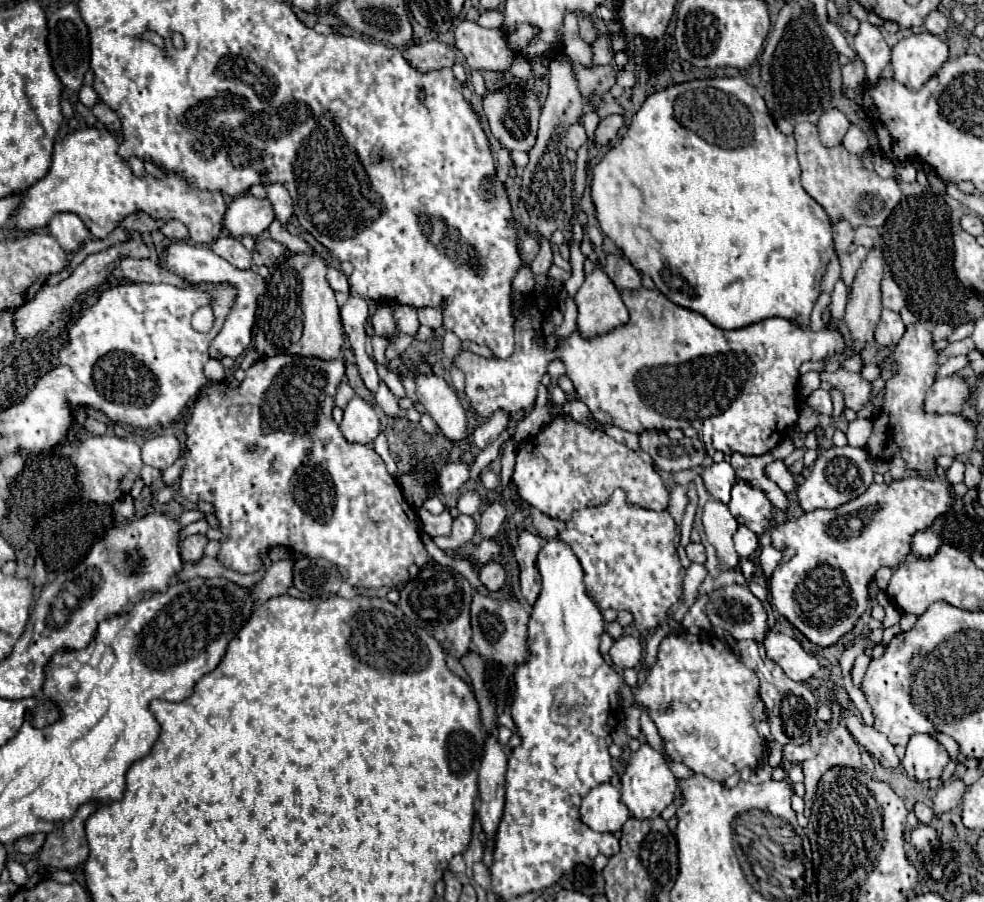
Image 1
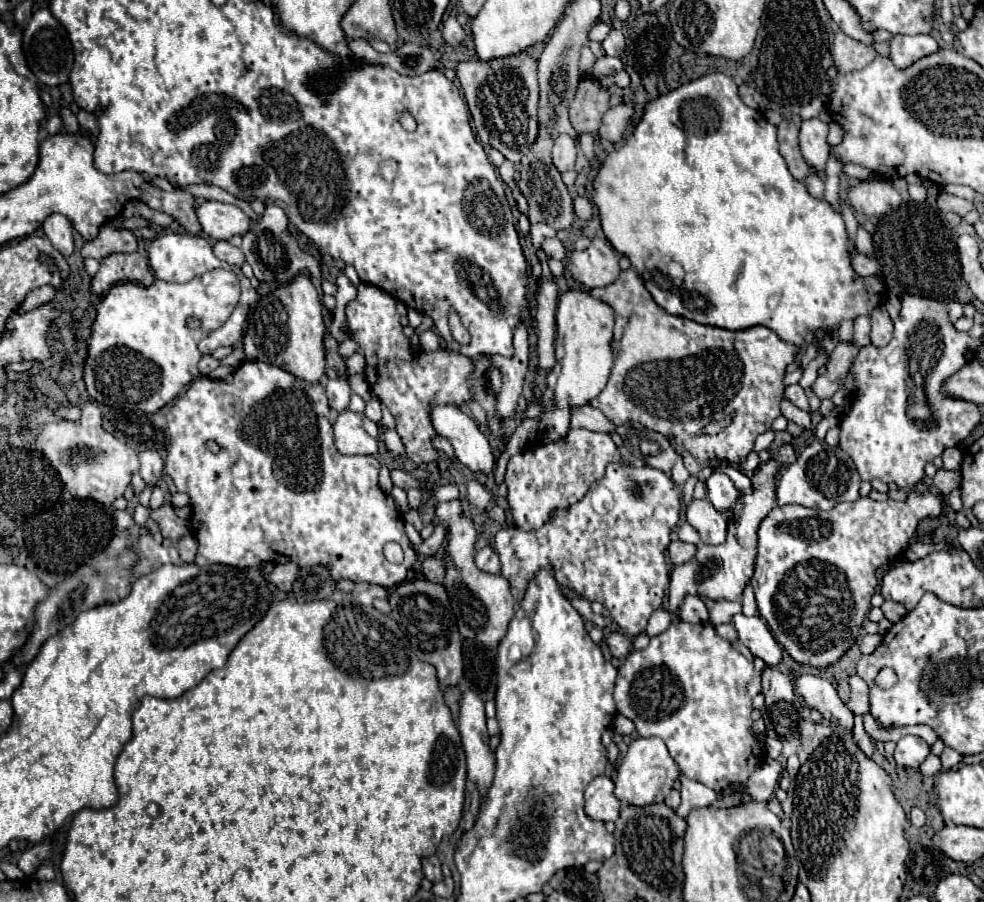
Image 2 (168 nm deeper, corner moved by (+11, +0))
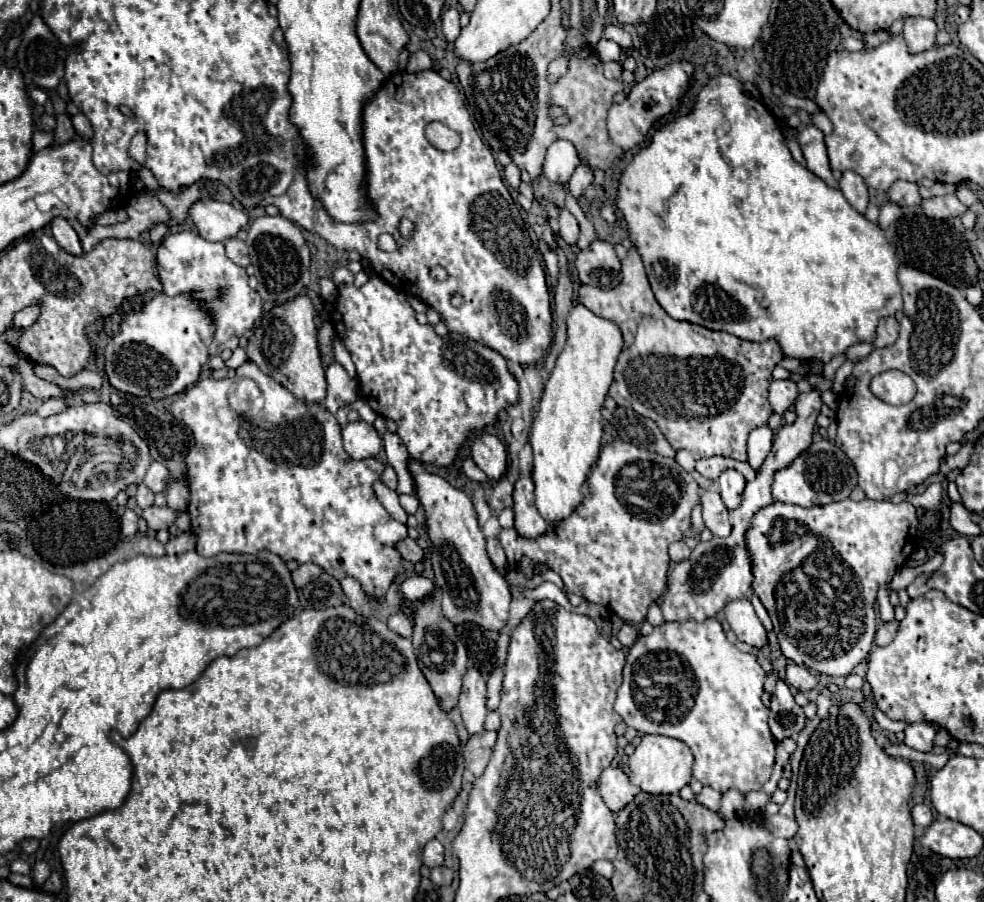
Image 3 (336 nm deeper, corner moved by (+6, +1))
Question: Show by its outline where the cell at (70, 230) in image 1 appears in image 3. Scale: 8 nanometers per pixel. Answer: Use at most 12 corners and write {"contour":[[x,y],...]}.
{"contour":[[62,216],[52,220],[52,236],[74,256],[82,256],[76,230]]}

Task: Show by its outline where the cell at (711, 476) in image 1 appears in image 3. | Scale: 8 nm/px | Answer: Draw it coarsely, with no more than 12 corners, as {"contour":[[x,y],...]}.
{"contour":[[738,470],[718,478],[720,496],[728,510],[740,506],[746,480]]}

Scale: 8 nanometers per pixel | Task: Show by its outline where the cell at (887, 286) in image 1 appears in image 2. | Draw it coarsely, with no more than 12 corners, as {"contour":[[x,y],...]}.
{"contour":[[859,225],[855,247],[859,253],[871,251],[871,235]]}

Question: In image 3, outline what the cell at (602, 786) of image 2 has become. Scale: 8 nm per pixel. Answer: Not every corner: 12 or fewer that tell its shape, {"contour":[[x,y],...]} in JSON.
{"contour":[[606,768],[596,790],[612,812],[640,792],[620,768]]}

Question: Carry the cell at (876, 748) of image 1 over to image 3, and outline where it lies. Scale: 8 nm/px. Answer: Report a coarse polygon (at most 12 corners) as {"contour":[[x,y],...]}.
{"contour":[[786,666],[786,682],[800,692],[816,688],[818,678],[804,666]]}

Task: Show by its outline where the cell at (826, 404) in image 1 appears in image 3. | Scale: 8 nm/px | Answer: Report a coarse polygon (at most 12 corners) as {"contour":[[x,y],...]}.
{"contour":[[774,380],[768,400],[782,416],[794,406],[798,394],[796,382]]}

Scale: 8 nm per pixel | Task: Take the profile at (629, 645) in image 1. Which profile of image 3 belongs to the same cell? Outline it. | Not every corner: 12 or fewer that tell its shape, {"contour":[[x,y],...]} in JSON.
{"contour":[[624,624],[618,640],[630,648],[638,638],[638,630],[632,624]]}

